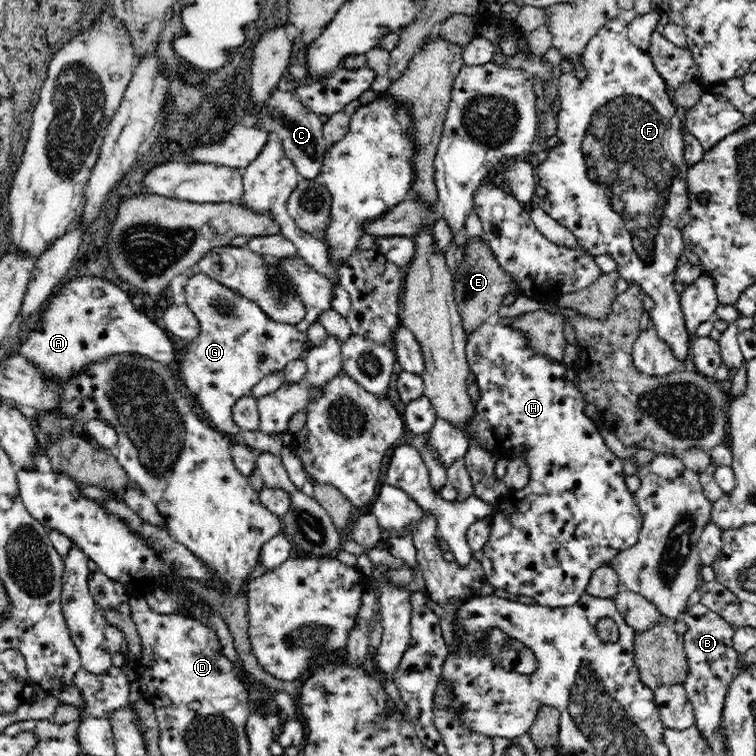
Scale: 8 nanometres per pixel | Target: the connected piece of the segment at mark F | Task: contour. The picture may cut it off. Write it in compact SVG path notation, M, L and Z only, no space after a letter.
M617 17L604 24L584 46L579 54L579 66L587 73L584 79L580 79L572 74L572 66L574 59L572 57L563 57L561 69L563 74L560 78L560 88L558 88L558 102L556 138L557 144L554 148L548 150L548 156L541 162L537 168L538 182L542 188L546 188L546 195L542 198L537 198L536 204L548 213L553 220L568 228L570 232L577 238L579 244L582 245L582 250L591 253L594 257L598 254L609 254L616 261L619 277L624 278L630 284L638 284L652 300L654 305L649 315L652 317L653 327L656 329L657 335L664 340L672 351L673 358L677 362L684 362L688 356L691 346L692 337L687 331L685 316L680 302L680 293L674 289L675 270L680 256L685 250L683 236L681 234L682 218L685 216L688 205L688 185L685 177L689 169L689 164L685 159L685 142L684 133L685 126L682 125L682 120L675 115L676 108L666 93L665 81L656 71L652 57L638 46L630 43L627 33L627 24Z

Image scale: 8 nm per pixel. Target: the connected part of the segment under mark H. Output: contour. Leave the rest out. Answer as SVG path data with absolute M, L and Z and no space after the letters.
M495 320L485 321L484 324L478 325L476 329L472 329L469 333L465 334L464 354L471 374L474 373L474 381L480 387L480 400L477 400L473 405L474 413L472 413L472 418L466 422L464 428L453 424L453 422L437 419L430 434L428 434L428 447L436 453L436 457L443 462L446 468L458 458L464 458L466 452L471 450L473 443L478 445L482 451L490 452L497 459L510 457L516 448L523 448L523 452L518 456L518 459L522 459L529 472L529 484L522 488L522 490L512 490L506 498L501 499L496 504L494 513L490 516L490 536L482 550L483 554L480 556L485 578L496 589L502 588L502 590L512 594L531 596L538 604L550 606L576 604L580 600L580 596L587 592L592 572L598 566L610 564L617 555L638 543L639 532L643 527L643 516L641 515L638 501L635 499L635 494L628 489L627 476L622 467L623 460L615 456L610 451L610 448L606 446L600 435L598 424L586 417L587 400L577 386L577 373L564 361L552 362L550 359L546 359L544 355L536 354L536 351L528 346L528 342L525 342L523 334L520 334L520 331L516 331L516 328L504 326Z

